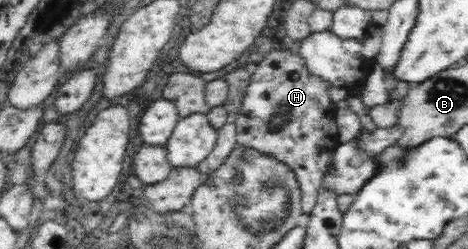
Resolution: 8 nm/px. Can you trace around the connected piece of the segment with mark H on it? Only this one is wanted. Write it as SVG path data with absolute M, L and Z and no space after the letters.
M272 50L263 56L250 74L250 81L241 95L238 110L235 111L237 114L234 123L237 143L261 152L270 152L294 170L301 189L302 209L307 214L311 213L318 195L321 194L322 172L327 168L331 153L339 143L338 125L333 113L336 104L330 97L330 87L333 86L328 81L308 71L298 54L292 53L290 50Z

